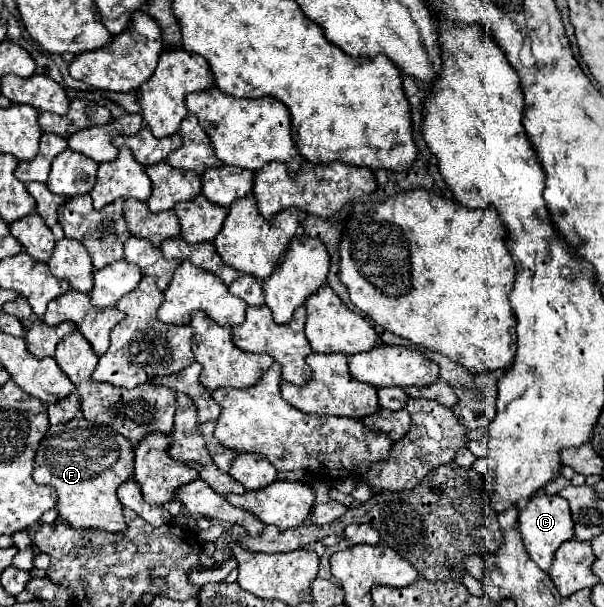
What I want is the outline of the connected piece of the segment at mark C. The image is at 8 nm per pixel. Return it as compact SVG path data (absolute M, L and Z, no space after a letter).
M537 493L537 497L531 497L527 507L519 515L519 533L523 537L523 543L525 543L529 557L543 571L547 571L553 561L553 553L559 549L559 545L573 537L573 519L571 519L569 503L559 495Z

